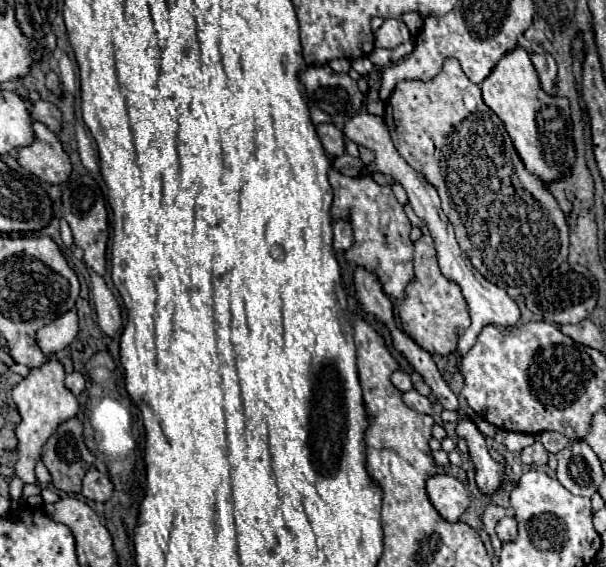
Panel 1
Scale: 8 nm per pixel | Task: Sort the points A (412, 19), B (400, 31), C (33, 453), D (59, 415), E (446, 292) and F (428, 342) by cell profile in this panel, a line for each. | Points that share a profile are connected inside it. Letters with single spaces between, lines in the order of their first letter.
A
B
C D
E F

